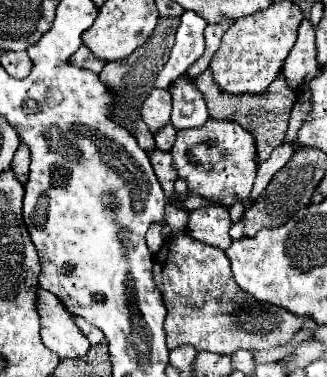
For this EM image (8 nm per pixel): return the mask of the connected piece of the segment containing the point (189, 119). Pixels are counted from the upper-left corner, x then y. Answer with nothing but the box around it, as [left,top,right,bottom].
[169,74,209,130]

